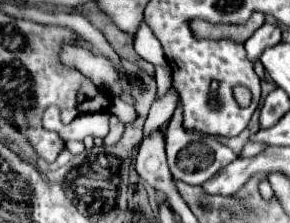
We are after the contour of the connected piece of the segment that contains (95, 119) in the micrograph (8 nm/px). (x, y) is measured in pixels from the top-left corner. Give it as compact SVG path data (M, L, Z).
M108 111L80 115L80 117L76 117L72 123L62 125L60 131L58 131L58 135L60 135L60 139L62 139L64 143L70 141L70 139L82 141L82 139L88 137L88 135L94 135L94 137L106 137L108 131L110 131L108 119L110 119L110 113L108 113Z

